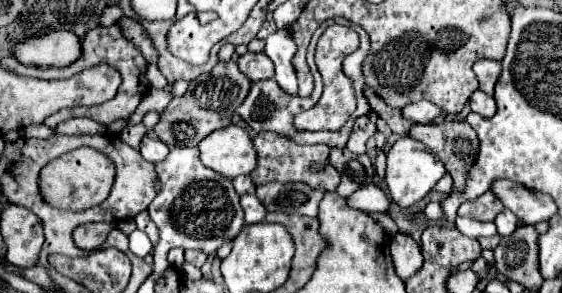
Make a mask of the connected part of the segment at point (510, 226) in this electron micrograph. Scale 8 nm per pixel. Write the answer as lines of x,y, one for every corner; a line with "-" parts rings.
504,209
502,213
498,213
496,219
494,219
494,223
498,227
498,235
500,237
506,237
506,235
514,233
514,229
518,227
518,219
516,219
516,215
510,209

